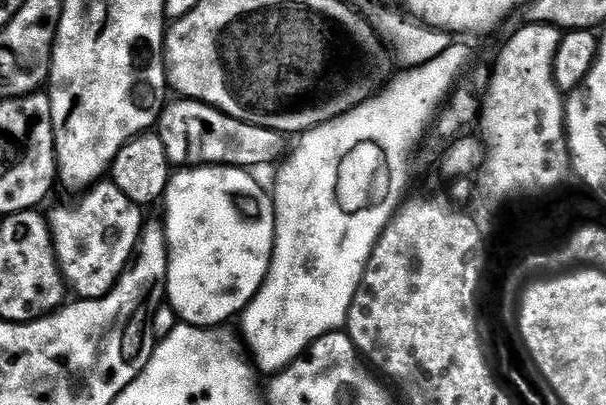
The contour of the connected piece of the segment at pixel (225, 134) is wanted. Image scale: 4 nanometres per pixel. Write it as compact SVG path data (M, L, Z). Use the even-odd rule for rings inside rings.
M187 98L177 99L177 104L169 103L165 107L164 111L160 113L160 119L158 121L158 134L162 138L162 144L166 146L166 154L168 155L169 165L172 166L227 166L230 168L243 168L245 170L257 170L263 164L273 164L273 166L279 165L281 161L289 155L290 147L288 148L289 137L282 132L275 132L269 128L263 128L262 126L254 126L253 124L247 124L242 122L238 118L228 116L224 112L219 112L218 109L212 108L208 104L203 104L201 100L190 100Z

